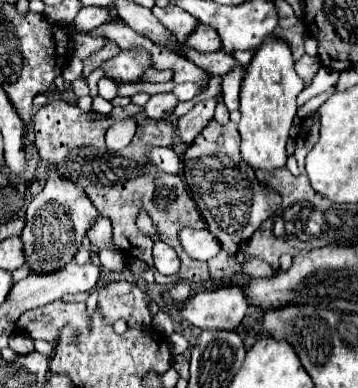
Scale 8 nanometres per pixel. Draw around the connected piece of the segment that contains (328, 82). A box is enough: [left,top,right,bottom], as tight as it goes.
[297,67,339,107]

